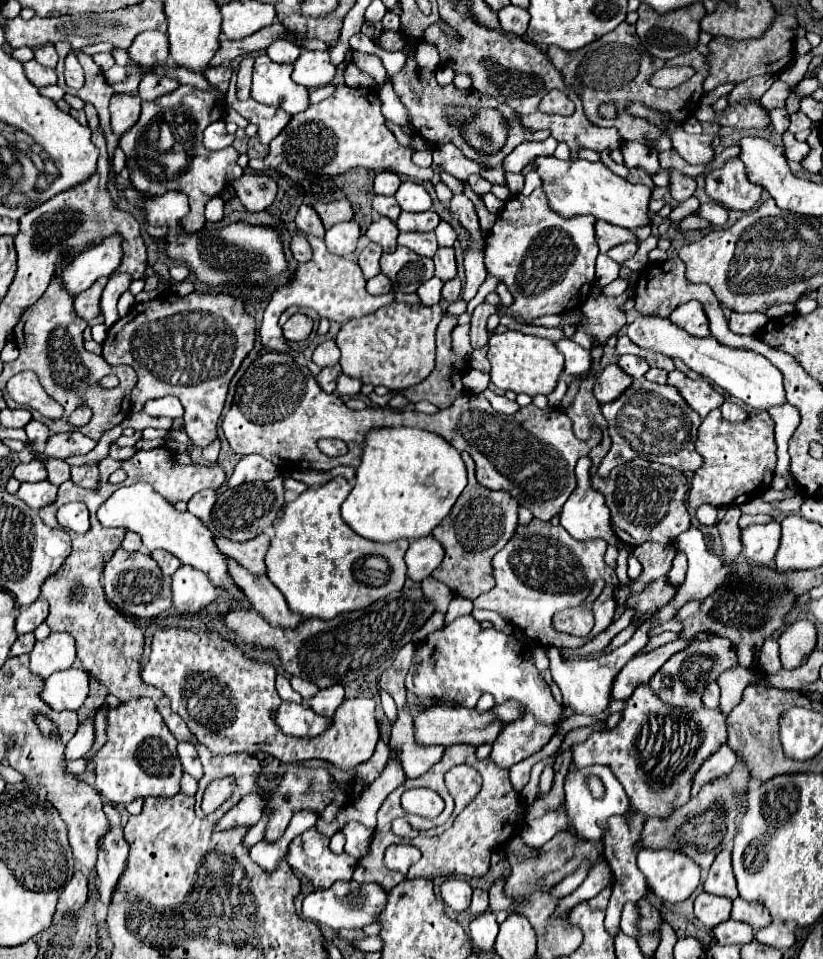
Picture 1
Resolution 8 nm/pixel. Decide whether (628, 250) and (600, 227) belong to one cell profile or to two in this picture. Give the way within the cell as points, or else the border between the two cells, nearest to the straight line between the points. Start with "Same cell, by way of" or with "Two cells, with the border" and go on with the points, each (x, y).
Two cells, with the border (607, 253), (609, 250), (611, 250), (611, 248), (614, 248), (619, 244), (625, 242), (637, 242)

